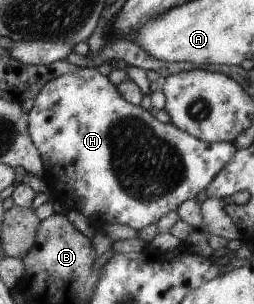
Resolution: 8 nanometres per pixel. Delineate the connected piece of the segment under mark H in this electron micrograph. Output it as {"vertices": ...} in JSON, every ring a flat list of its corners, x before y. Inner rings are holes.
{"vertices":[[80,68,76,73,64,74,56,79,50,80,41,92,35,97,34,105,29,111,29,134,33,138,34,145,42,153,42,161,46,165,46,173,44,173,43,179,49,185,49,161,52,163,64,163,66,167,68,165,74,165,74,169,70,169,72,173,76,171,76,179,78,179,78,191,84,189,84,203,72,203,74,209,80,209,82,213,86,213,93,223,96,223,96,227,101,231,103,226,108,223,121,223,122,225,128,225,132,229,146,228,150,224,158,224,162,215,166,215,170,212,176,212,178,207,184,203,187,199,201,199,204,196,204,191,212,183,213,179,225,168,226,164,229,164,230,160,233,160,233,155,238,151,234,143,232,142,214,142,210,143,204,140,199,140,189,133,179,130,175,125,171,123,162,123,156,116,151,113,150,110,146,110,141,106,133,106,130,102,127,102,122,93,120,93,115,85,108,80,108,76,101,75,96,68]]}

